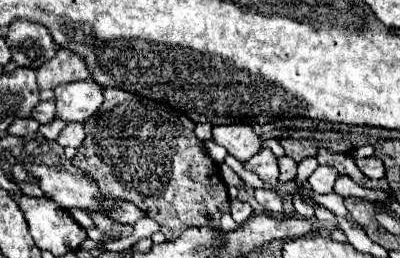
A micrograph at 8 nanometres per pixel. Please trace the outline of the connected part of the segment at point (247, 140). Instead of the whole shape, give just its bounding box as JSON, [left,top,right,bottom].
[212,123,262,163]

